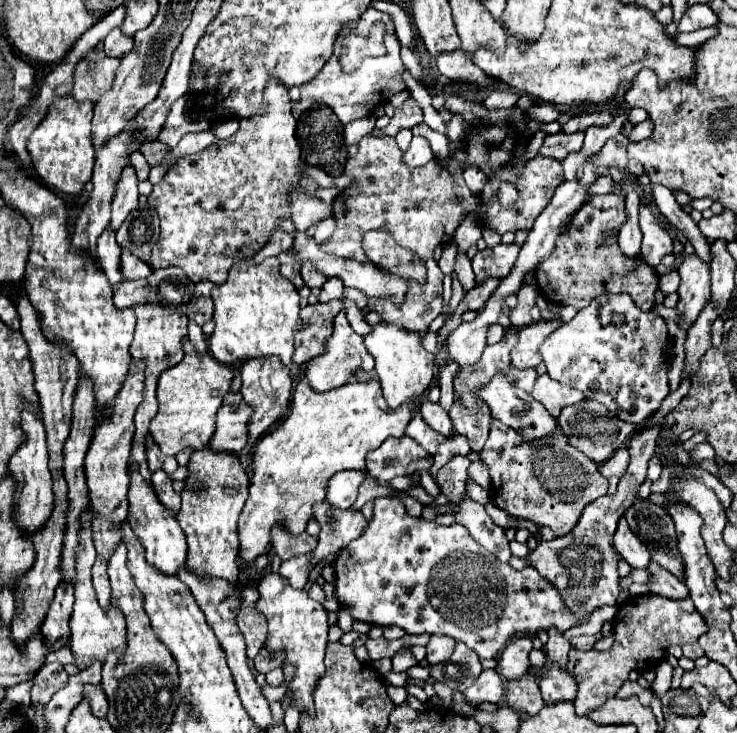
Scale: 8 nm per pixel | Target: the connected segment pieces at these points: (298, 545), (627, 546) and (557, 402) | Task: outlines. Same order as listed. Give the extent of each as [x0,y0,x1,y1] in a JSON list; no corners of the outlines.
[[272,524,318,560],[614,520,652,568],[532,374,584,418]]

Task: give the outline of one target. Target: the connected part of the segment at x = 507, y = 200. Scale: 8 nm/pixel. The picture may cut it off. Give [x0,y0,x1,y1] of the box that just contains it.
[494,182,518,206]

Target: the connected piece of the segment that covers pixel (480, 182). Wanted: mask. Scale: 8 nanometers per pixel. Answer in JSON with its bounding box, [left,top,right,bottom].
[464,166,486,192]

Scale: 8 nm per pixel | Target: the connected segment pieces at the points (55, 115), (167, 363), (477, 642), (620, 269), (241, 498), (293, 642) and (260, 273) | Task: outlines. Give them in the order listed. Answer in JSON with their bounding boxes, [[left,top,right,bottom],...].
[[28,96,94,194],[114,268,194,482],[330,498,590,658],[536,194,658,310],[176,448,250,584],[258,572,328,714],[208,258,302,378]]

